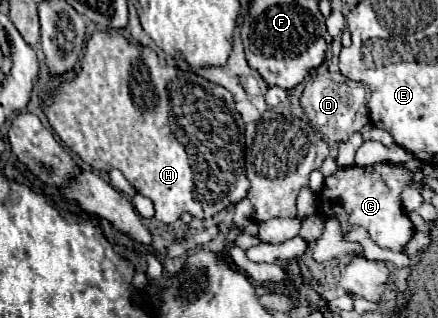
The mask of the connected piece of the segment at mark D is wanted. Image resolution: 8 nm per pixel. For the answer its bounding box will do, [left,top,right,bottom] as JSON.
[302,73,368,141]

